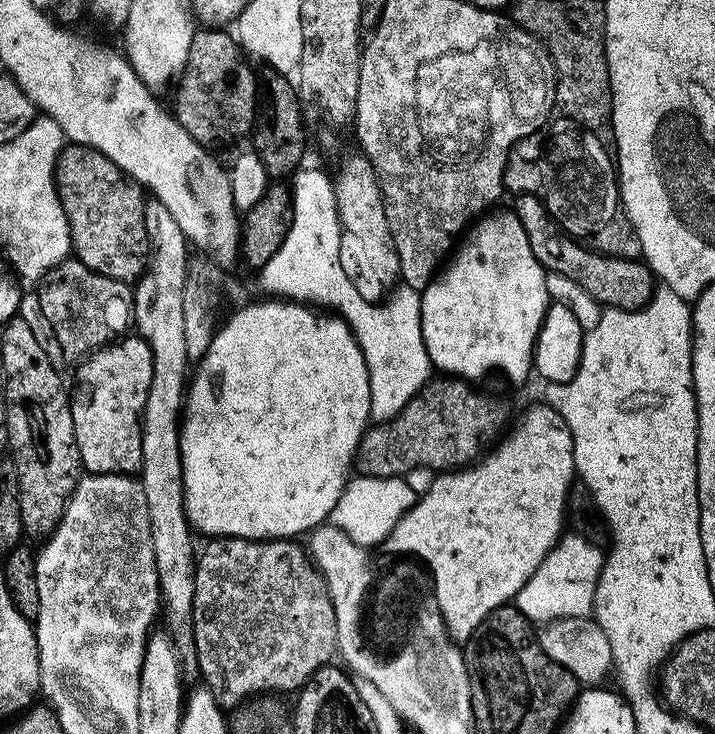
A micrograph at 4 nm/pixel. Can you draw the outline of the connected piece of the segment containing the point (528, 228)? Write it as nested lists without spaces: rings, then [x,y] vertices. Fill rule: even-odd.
[[[523,194],[515,197],[514,211],[518,222],[522,222],[522,230],[530,242],[530,250],[534,250],[534,258],[548,272],[566,274],[566,278],[574,278],[586,294],[590,294],[602,306],[610,308],[645,308],[654,291],[654,277],[651,268],[639,259],[623,260],[617,256],[603,256],[584,247],[583,243],[569,238],[559,224],[552,219],[546,206],[536,196]]]

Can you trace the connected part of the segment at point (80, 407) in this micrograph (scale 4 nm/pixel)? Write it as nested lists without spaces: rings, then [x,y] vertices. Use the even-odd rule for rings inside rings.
[[[128,334],[79,361],[77,368],[80,369],[76,372],[76,385],[71,385],[70,388],[70,399],[81,469],[94,476],[139,473],[142,464],[140,421],[146,398],[150,394],[150,378],[154,374],[154,358],[150,346],[143,336]]]

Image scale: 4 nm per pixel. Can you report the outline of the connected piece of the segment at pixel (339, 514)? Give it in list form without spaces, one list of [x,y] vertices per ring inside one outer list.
[[[353,475],[342,490],[330,517],[331,527],[342,530],[358,546],[372,550],[383,545],[384,539],[398,526],[398,522],[415,506],[418,492],[403,476]]]

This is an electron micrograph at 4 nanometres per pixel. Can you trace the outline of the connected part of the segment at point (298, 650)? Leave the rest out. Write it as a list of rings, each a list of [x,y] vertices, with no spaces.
[[[225,536],[208,542],[195,557],[190,644],[196,647],[196,664],[204,679],[201,680],[203,687],[214,694],[216,703],[225,710],[239,709],[252,698],[247,696],[264,692],[267,688],[295,693],[318,669],[331,665],[337,655],[338,628],[328,588],[307,551],[296,544],[299,543],[292,538],[243,540],[237,536]]]

